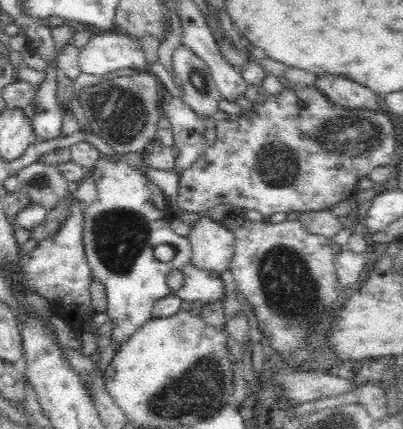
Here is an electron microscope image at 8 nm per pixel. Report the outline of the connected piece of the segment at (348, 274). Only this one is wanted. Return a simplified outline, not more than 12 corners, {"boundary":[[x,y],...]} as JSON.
{"boundary":[[336,248],[337,279],[343,287],[362,285],[360,275],[371,266],[366,253]]}

